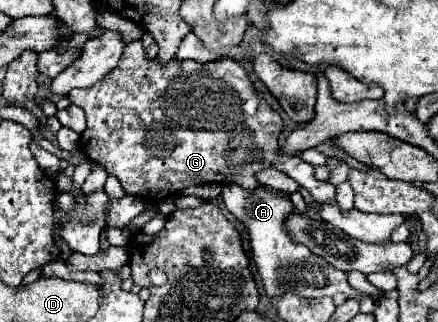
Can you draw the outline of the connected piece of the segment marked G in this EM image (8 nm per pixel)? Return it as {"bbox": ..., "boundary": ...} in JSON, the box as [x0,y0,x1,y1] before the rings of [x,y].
{"bbox":[69,41,335,203],"boundary":[[[133,41],[133,43],[125,45],[123,57],[121,57],[119,65],[117,65],[111,73],[107,73],[101,81],[97,81],[95,85],[91,85],[91,87],[87,87],[87,89],[73,89],[73,91],[69,93],[69,99],[71,99],[77,107],[81,107],[81,109],[85,111],[85,115],[87,115],[87,129],[85,129],[85,133],[83,133],[81,139],[79,139],[79,151],[83,151],[91,161],[101,163],[101,165],[107,169],[109,175],[115,175],[115,177],[119,179],[119,183],[123,185],[123,189],[125,189],[129,195],[141,197],[143,201],[149,201],[149,199],[151,199],[151,201],[157,203],[157,201],[163,201],[163,199],[167,199],[167,197],[173,197],[177,191],[181,191],[181,189],[185,189],[185,187],[189,187],[189,185],[203,185],[203,183],[219,183],[219,185],[237,183],[237,185],[243,185],[247,191],[251,191],[251,189],[257,189],[257,187],[261,185],[261,183],[257,181],[255,173],[267,169],[267,165],[275,165],[275,169],[281,169],[287,177],[295,179],[301,187],[305,187],[305,189],[313,195],[315,201],[327,203],[327,201],[333,201],[333,199],[335,199],[335,187],[333,187],[331,183],[317,181],[317,179],[315,179],[315,167],[313,167],[311,163],[303,161],[301,155],[279,155],[279,151],[277,151],[277,137],[279,137],[279,133],[283,131],[283,119],[279,117],[279,113],[275,113],[275,111],[267,105],[267,101],[265,101],[263,97],[259,97],[259,93],[257,93],[257,89],[255,89],[249,73],[247,73],[237,61],[233,61],[233,59],[219,59],[219,61],[213,61],[213,63],[197,63],[197,61],[191,61],[191,59],[179,63],[179,61],[173,59],[171,63],[167,63],[167,65],[161,67],[161,65],[157,65],[155,61],[147,61],[141,41]]]}

